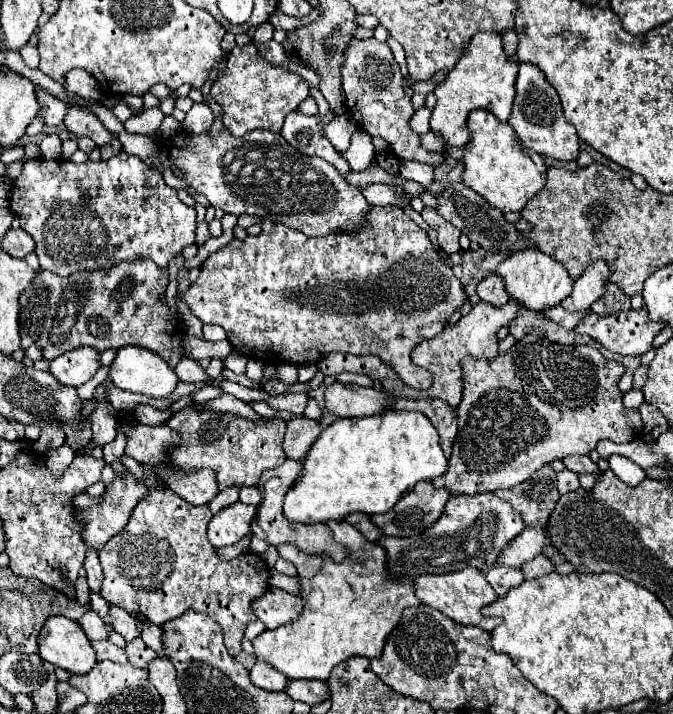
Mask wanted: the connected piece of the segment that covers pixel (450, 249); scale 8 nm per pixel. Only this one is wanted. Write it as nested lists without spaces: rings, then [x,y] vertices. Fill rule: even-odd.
[[[425,206],[423,212],[421,212],[423,220],[437,232],[437,244],[439,248],[445,252],[445,254],[453,254],[453,252],[459,252],[461,246],[459,246],[459,238],[461,238],[461,232],[445,218],[441,218],[433,208]]]

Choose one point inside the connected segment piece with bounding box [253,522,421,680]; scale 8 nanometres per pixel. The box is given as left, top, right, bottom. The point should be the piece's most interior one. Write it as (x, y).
(349, 608)

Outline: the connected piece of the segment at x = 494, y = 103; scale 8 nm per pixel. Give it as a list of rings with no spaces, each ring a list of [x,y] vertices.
[[[477,32],[459,56],[455,68],[449,70],[445,80],[435,88],[437,104],[431,114],[431,132],[441,136],[447,148],[463,148],[469,142],[467,114],[471,110],[485,108],[495,114],[497,120],[507,122],[515,96],[515,78],[517,62],[505,58],[501,36],[493,32]]]

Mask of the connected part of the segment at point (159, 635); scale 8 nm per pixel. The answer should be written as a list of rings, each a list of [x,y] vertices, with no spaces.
[[[145,622],[145,624],[143,624],[143,634],[141,634],[141,638],[143,638],[143,642],[145,642],[149,648],[153,648],[153,650],[157,652],[159,658],[165,658],[165,660],[169,658],[167,652],[165,652],[163,630],[161,630],[161,628],[157,628],[157,626],[149,626],[149,622]]]

